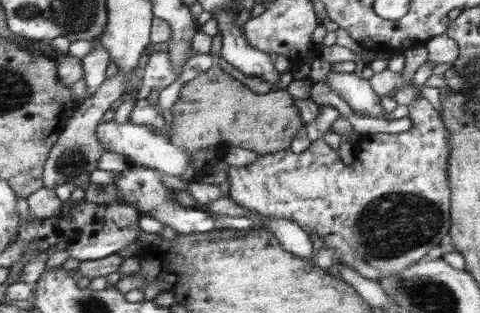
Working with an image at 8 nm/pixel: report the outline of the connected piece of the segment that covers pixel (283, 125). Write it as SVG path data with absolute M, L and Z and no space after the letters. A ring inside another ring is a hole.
M215 65L205 73L200 73L196 79L186 82L179 91L178 100L164 115L167 122L163 128L166 129L169 140L174 145L183 147L189 154L189 169L180 177L187 183L195 176L212 171L194 171L192 159L198 152L213 149L223 157L231 146L258 154L281 152L291 146L294 136L307 125L287 90L252 93L248 86Z

